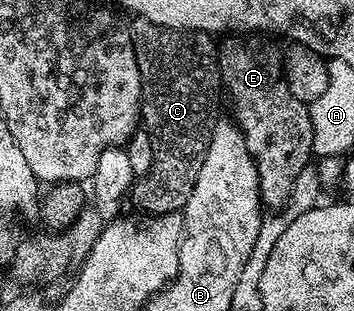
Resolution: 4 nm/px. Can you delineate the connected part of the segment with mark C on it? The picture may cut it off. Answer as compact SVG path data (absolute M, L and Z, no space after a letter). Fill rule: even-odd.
M133 18L131 39L138 63L140 81L140 116L143 130L150 135L154 157L147 175L137 178L130 190L131 200L148 215L176 213L189 201L198 173L208 154L209 139L218 120L218 95L221 96L220 68L217 65L217 42L208 33L196 30L164 28L144 18Z

